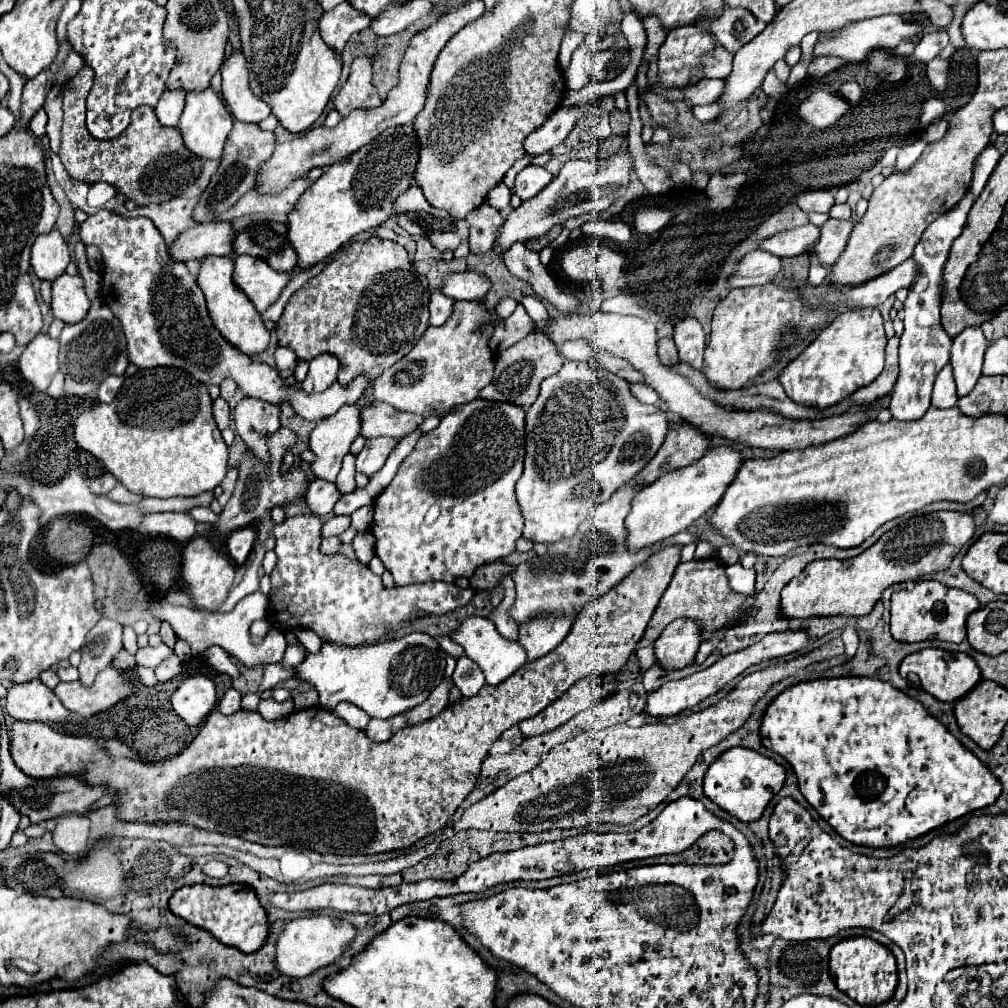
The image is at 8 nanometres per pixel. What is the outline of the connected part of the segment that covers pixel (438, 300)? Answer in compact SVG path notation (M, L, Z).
M438 289L432 291L432 297L430 297L430 325L444 325L446 319L450 317L452 313L452 303L454 299L442 295Z

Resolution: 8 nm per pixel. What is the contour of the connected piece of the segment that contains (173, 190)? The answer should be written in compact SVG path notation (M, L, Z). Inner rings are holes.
M84 67L64 85L64 125L58 157L62 159L70 177L86 183L112 183L136 205L162 203L182 195L190 185L198 181L202 159L190 153L182 141L182 133L176 127L160 125L152 107L136 107L132 111L132 123L126 127L126 131L110 141L100 141L90 135L86 129L86 97L94 83L92 73L94 71L90 71L90 67Z

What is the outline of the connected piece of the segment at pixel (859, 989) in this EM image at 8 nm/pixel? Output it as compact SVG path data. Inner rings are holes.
M848 937L830 951L830 977L850 999L860 1005L878 1005L888 1001L896 989L896 961L888 947L870 937Z

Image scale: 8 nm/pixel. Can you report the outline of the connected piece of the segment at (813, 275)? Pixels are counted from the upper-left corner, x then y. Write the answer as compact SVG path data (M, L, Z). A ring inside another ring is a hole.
M810 255L810 275L808 275L808 283L810 285L822 285L824 279L828 275L828 269L818 261L816 255Z

